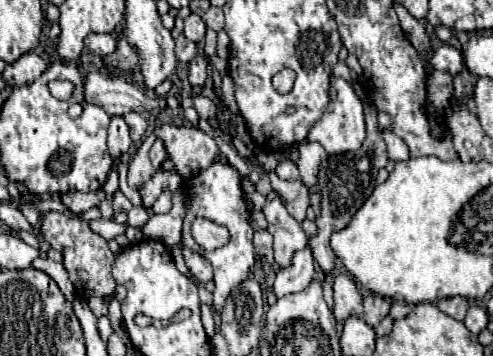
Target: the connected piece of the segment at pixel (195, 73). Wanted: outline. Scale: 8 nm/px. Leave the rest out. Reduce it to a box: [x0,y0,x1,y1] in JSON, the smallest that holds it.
[190,54,208,84]

